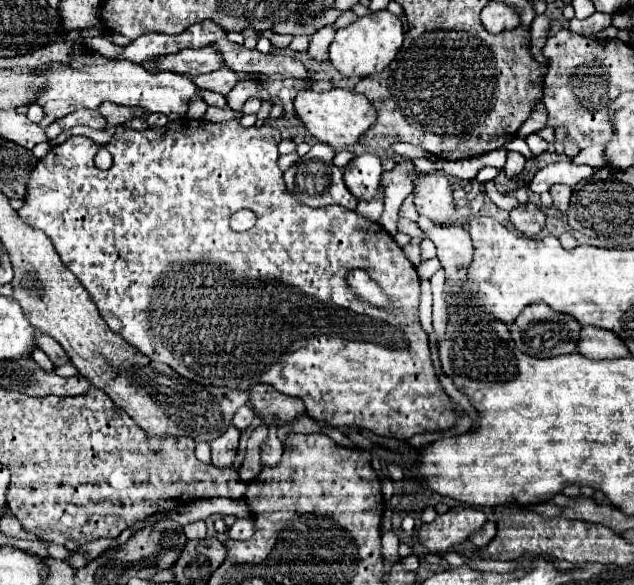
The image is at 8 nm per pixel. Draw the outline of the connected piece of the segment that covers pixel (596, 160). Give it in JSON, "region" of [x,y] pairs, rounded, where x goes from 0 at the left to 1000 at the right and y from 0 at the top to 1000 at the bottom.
{"region":[[[935,248],[935,251],[926,251],[920,258],[913,258],[913,265],[907,265],[901,275],[913,279],[913,282],[948,282],[951,275],[951,251],[948,248]]]}

